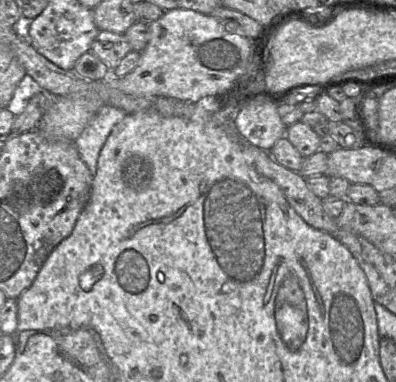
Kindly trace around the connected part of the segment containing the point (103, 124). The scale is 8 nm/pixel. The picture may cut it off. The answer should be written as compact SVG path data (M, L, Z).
M104 105L75 140L75 147L93 177L100 151L109 133L125 115L125 111L119 108Z

